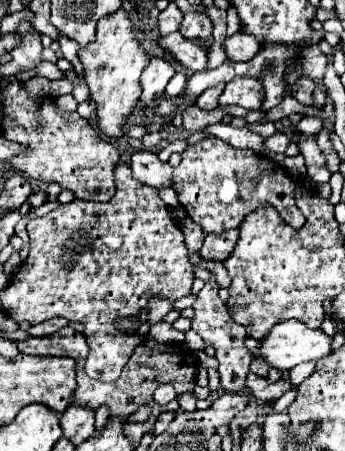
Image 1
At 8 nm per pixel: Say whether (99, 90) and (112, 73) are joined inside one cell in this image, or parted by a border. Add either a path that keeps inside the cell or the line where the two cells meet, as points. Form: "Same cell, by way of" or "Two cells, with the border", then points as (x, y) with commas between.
Same cell, by way of (107, 85)

